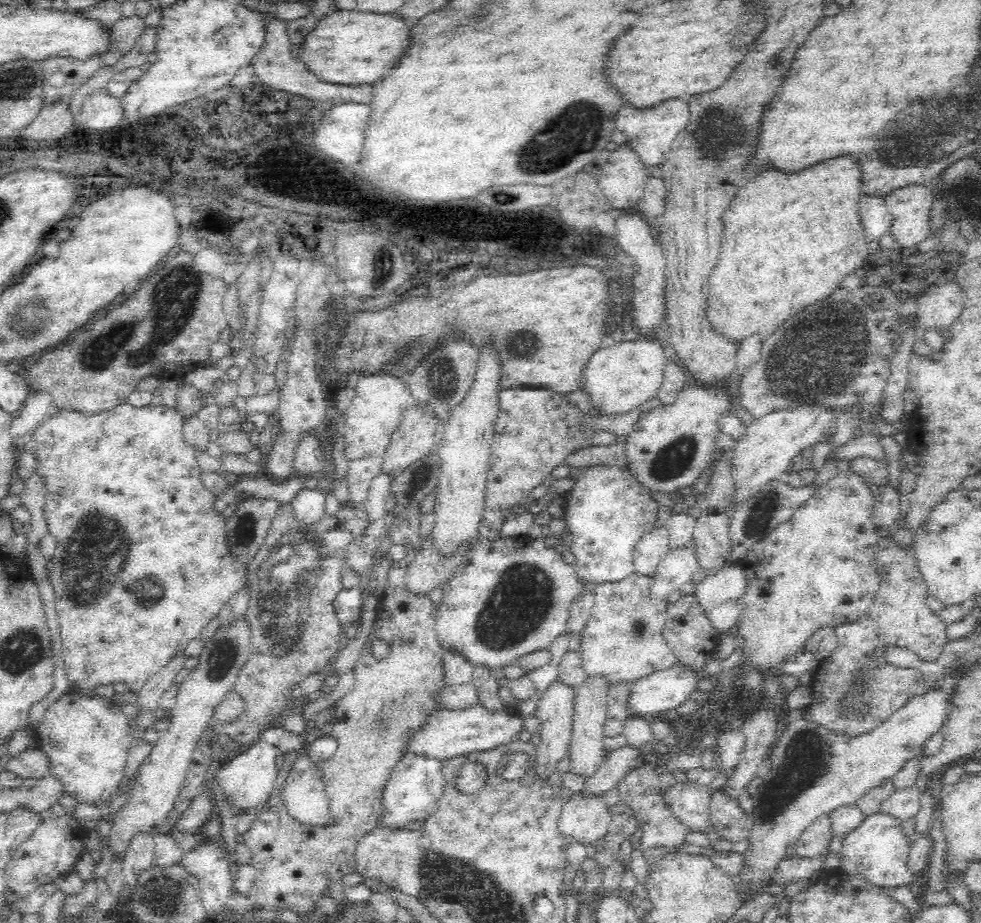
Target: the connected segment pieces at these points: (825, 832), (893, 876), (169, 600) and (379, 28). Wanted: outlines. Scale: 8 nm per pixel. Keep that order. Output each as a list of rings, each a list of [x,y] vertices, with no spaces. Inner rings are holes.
[[[826,815],[819,816],[793,844],[796,856],[810,858],[829,851],[828,847],[834,834]]]
[[[876,813],[864,820],[844,835],[839,855],[839,867],[845,875],[864,879],[870,885],[885,891],[895,886],[913,884],[910,871],[906,869],[911,839],[902,833],[901,822],[890,815]]]
[[[124,402],[114,405],[114,408],[106,408],[92,415],[78,411],[53,409],[48,416],[31,431],[32,437],[24,448],[24,453],[31,455],[33,462],[33,474],[40,479],[44,492],[43,517],[49,534],[56,537],[56,549],[54,557],[48,565],[48,580],[55,590],[55,609],[57,621],[60,625],[60,640],[62,640],[62,662],[64,662],[64,674],[68,680],[68,690],[80,690],[90,692],[98,686],[115,685],[124,683],[129,686],[132,693],[137,693],[145,682],[156,675],[174,657],[182,653],[192,642],[200,638],[204,626],[212,622],[229,602],[230,598],[242,590],[248,578],[247,566],[242,563],[230,548],[230,536],[228,533],[228,518],[222,511],[215,508],[216,494],[204,484],[202,472],[198,466],[198,447],[190,444],[185,439],[185,422],[176,415],[174,408],[167,407],[160,402],[131,403]],[[142,583],[154,584],[151,589],[144,589]],[[142,591],[143,598],[148,602],[142,602],[142,598],[136,598],[136,594]]]
[[[338,8],[322,16],[316,26],[304,36],[298,44],[298,60],[304,69],[322,82],[331,84],[356,85],[374,83],[378,76],[383,76],[386,68],[399,53],[403,52],[409,28],[396,15],[372,14],[354,9]]]

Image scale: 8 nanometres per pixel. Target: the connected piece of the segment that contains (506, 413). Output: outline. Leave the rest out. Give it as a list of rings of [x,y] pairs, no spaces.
[[[524,387],[498,392],[498,412],[494,416],[494,435],[488,460],[486,508],[482,520],[482,539],[501,538],[503,513],[530,498],[532,488],[551,476],[552,470],[572,450],[590,446],[593,432],[579,426],[582,412],[555,392]]]

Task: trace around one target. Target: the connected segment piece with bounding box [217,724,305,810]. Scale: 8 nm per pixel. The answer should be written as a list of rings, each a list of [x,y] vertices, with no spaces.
[[[274,724],[258,734],[258,738],[250,745],[244,745],[235,752],[226,762],[221,764],[218,772],[219,785],[222,787],[227,800],[241,807],[241,810],[249,807],[261,807],[274,791],[274,784],[278,769],[276,758],[285,752],[298,752],[305,748],[304,738],[300,734],[294,734],[289,730]]]

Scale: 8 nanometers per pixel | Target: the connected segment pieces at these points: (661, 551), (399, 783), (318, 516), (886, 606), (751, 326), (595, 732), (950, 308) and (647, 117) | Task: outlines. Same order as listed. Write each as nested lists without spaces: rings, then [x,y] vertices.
[[[656,527],[652,532],[642,536],[633,552],[635,573],[642,577],[652,577],[663,556],[671,548],[668,543],[667,531],[663,527]]]
[[[406,753],[392,766],[379,798],[378,826],[384,830],[402,830],[409,822],[426,820],[436,812],[438,801],[444,796],[445,778],[442,760]]]
[[[322,487],[302,489],[290,504],[296,520],[303,526],[309,526],[321,521],[326,516],[325,495]]]
[[[890,537],[881,538],[879,544],[877,570],[881,582],[874,602],[852,624],[835,628],[838,648],[826,664],[817,668],[810,683],[810,720],[848,737],[868,732],[924,689],[925,678],[918,669],[894,666],[887,661],[889,648],[910,652],[928,664],[942,656],[948,644],[946,624],[926,605],[926,589],[910,550],[900,551]]]
[[[848,156],[826,160],[794,176],[764,172],[744,186],[726,210],[720,256],[708,278],[705,313],[714,334],[736,348],[750,336],[758,336],[760,342],[764,342],[766,336],[774,334],[800,310],[829,299],[839,289],[840,282],[869,258],[868,240],[859,219],[858,200],[860,172]]]
[[[602,678],[586,679],[574,690],[573,716],[568,748],[565,759],[568,762],[568,772],[576,776],[590,776],[598,770],[600,762],[605,757],[603,749],[604,722],[608,718],[606,712],[606,696],[608,684]]]
[[[955,279],[950,282],[935,283],[917,296],[916,310],[918,326],[946,331],[958,318],[963,307],[963,290]]]
[[[666,100],[654,108],[636,110],[636,108],[620,108],[616,116],[616,130],[626,136],[625,142],[646,168],[662,166],[670,156],[673,140],[679,132],[687,129],[690,122],[690,110],[684,100]]]

